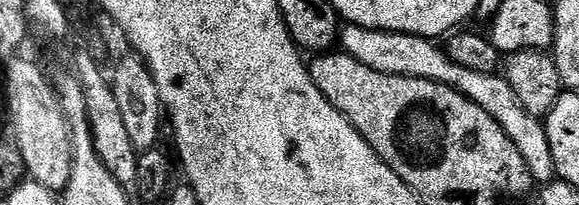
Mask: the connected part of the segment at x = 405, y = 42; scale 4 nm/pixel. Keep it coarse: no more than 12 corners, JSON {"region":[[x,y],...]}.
{"region":[[347,24],[348,56],[458,89],[509,134],[534,183],[556,179],[546,125],[506,77],[451,61],[432,39]]}

